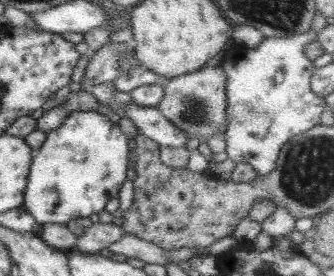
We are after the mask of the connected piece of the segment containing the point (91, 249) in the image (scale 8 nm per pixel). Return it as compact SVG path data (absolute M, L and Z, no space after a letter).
M90 223L81 236L78 236L74 249L86 253L106 253L111 242L122 238L125 233L114 223Z

